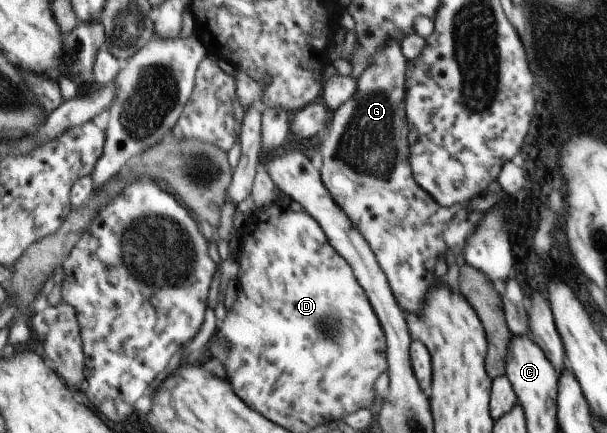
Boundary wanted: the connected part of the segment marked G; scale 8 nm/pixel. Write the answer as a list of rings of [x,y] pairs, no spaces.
[[[389,38],[373,55],[370,64],[358,75],[356,79],[355,93],[344,103],[330,114],[327,130],[322,133],[319,141],[318,150],[321,155],[321,168],[319,169],[320,178],[329,192],[331,199],[345,212],[350,222],[359,233],[365,238],[369,249],[372,250],[380,268],[384,271],[388,285],[392,290],[393,297],[396,299],[401,311],[414,312],[419,308],[419,301],[425,297],[427,287],[431,286],[431,263],[435,263],[437,255],[445,255],[446,251],[452,251],[454,255],[461,253],[462,248],[467,243],[467,239],[475,231],[475,227],[480,223],[481,216],[488,211],[473,212],[466,208],[467,204],[455,204],[451,207],[441,207],[430,194],[417,186],[409,165],[409,148],[407,141],[407,126],[405,123],[404,106],[404,75],[406,68],[406,57],[400,49],[400,44],[393,38]]]

